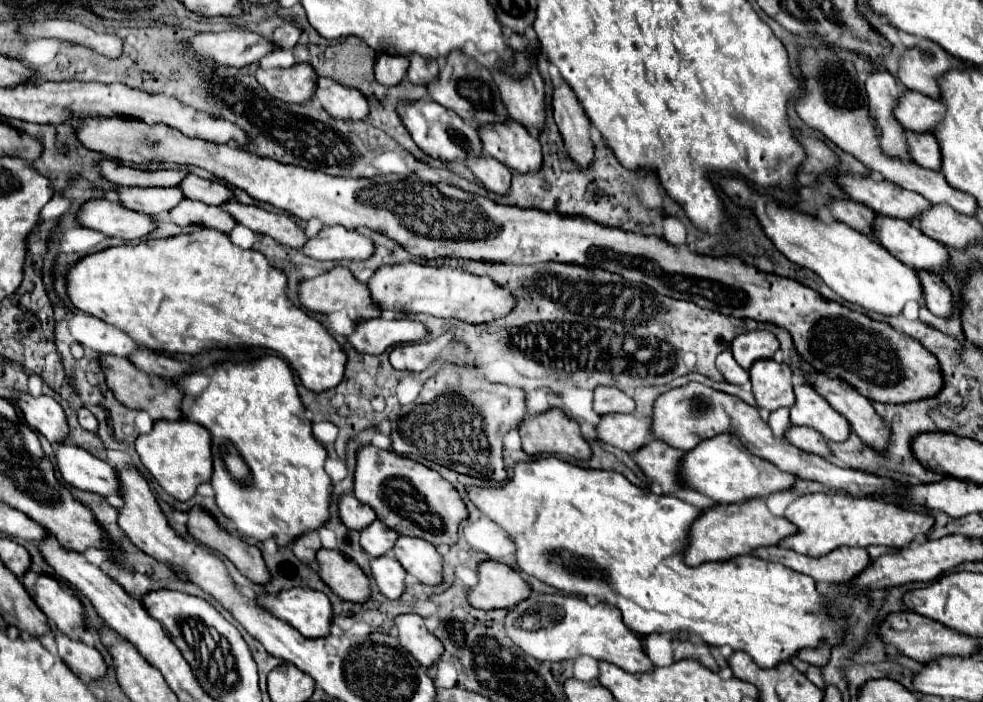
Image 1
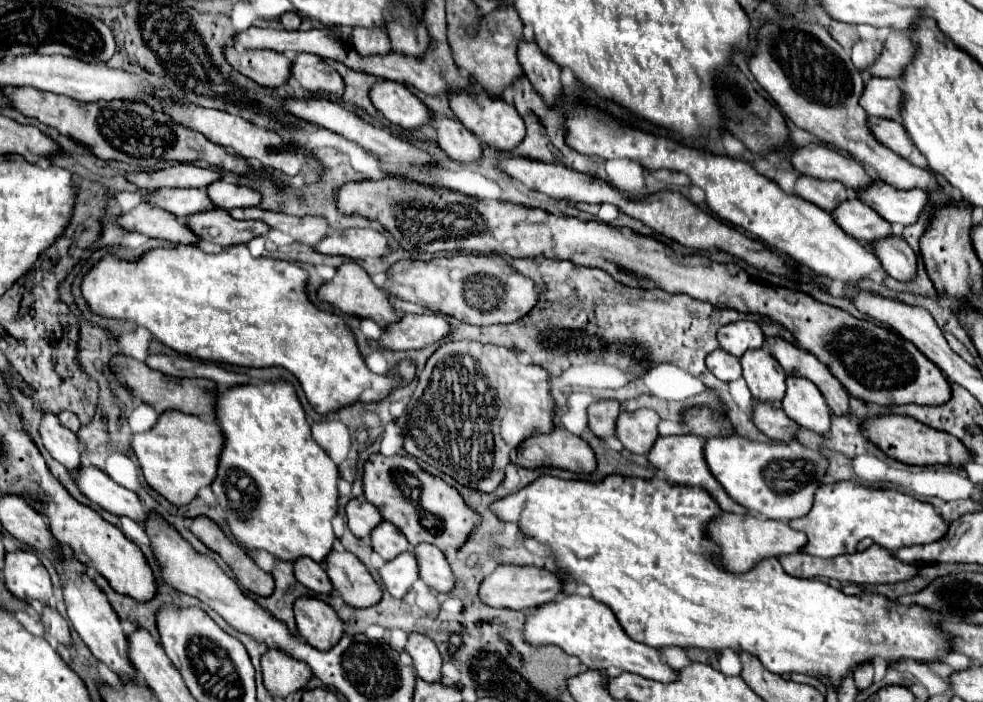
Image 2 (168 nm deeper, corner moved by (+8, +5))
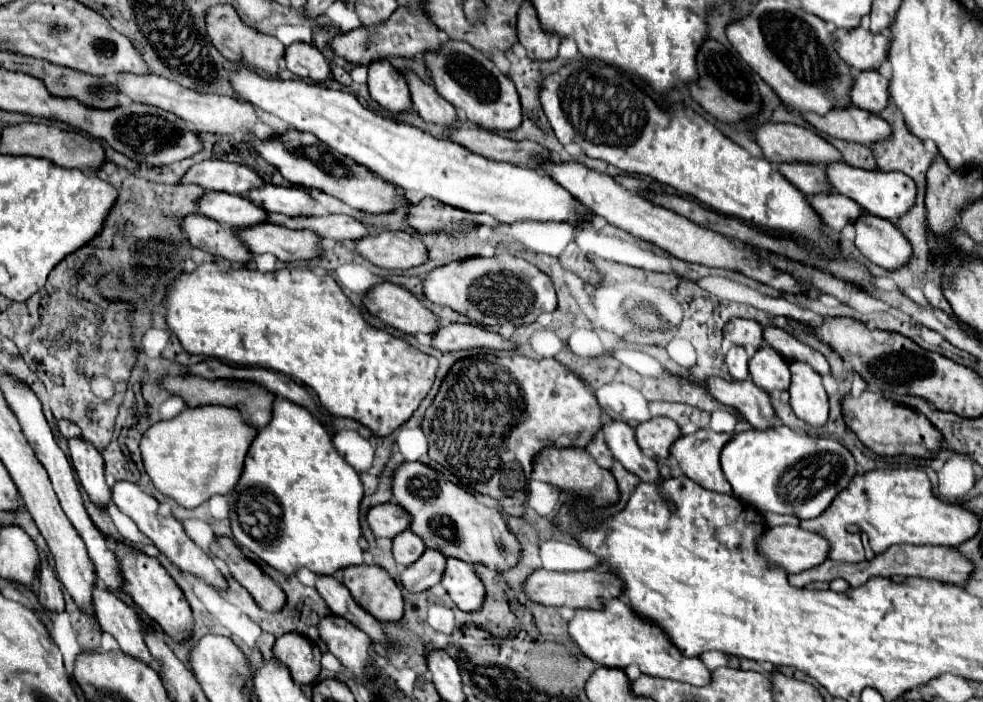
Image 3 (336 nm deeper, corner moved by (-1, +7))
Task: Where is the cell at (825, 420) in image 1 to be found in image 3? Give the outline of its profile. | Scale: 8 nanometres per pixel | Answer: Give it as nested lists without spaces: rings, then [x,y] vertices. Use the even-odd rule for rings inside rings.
[[[789,362],[791,370],[791,408],[803,422],[811,426],[825,426],[829,416],[829,402],[821,376],[805,362]]]

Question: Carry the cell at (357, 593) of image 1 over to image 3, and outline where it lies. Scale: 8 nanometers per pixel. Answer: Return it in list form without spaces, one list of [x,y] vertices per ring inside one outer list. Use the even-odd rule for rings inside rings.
[[[353,566],[343,570],[343,584],[349,588],[353,600],[379,622],[399,622],[403,618],[403,594],[395,580],[379,566]]]

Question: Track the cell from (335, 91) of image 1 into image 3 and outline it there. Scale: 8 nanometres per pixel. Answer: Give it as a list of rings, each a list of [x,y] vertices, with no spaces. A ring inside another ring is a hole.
[[[293,42],[285,48],[285,64],[299,78],[311,78],[317,84],[331,80],[331,68],[325,56],[305,42]]]

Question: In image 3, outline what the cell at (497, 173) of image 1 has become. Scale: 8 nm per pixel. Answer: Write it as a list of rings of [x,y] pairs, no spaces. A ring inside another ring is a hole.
[[[407,70],[403,72],[405,80],[407,80],[407,86],[409,86],[409,94],[411,94],[411,102],[413,102],[413,108],[417,110],[417,114],[427,120],[427,122],[435,122],[435,124],[441,124],[441,126],[455,126],[457,122],[457,116],[455,116],[455,108],[441,96],[437,96],[435,88],[425,84],[415,72]]]

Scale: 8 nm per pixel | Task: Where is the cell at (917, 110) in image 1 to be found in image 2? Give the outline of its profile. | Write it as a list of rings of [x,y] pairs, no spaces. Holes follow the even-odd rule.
[[[870,78],[864,86],[860,104],[870,116],[900,120],[902,98],[904,98],[904,92],[898,88],[896,80]]]

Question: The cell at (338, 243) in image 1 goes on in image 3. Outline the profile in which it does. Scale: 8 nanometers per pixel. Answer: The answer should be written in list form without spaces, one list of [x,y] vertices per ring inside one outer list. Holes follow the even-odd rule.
[[[381,232],[379,236],[365,236],[361,238],[357,244],[357,252],[371,260],[375,266],[379,268],[385,268],[385,270],[407,270],[407,268],[413,268],[413,266],[421,266],[429,260],[429,248],[413,234],[409,232]]]

